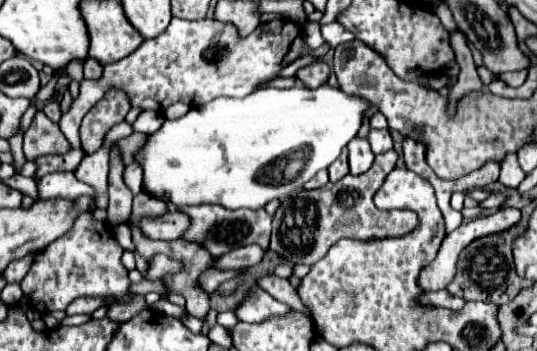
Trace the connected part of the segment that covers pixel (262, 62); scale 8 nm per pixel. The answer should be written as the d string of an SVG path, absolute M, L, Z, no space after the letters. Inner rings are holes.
M172 18L170 26L158 38L144 40L142 46L130 56L104 66L100 80L84 80L80 84L80 96L72 102L70 110L58 122L60 130L72 144L72 150L62 156L40 156L38 160L34 160L38 164L34 178L40 180L50 172L66 172L78 168L84 158L78 142L80 122L86 112L112 88L126 92L130 106L140 110L164 112L174 102L200 106L218 96L246 96L254 92L260 84L278 78L280 70L298 60L304 50L308 50L308 46L300 34L298 24L292 20L284 22L284 18L260 24L246 38L238 36L232 24L222 24L214 18L194 22Z

